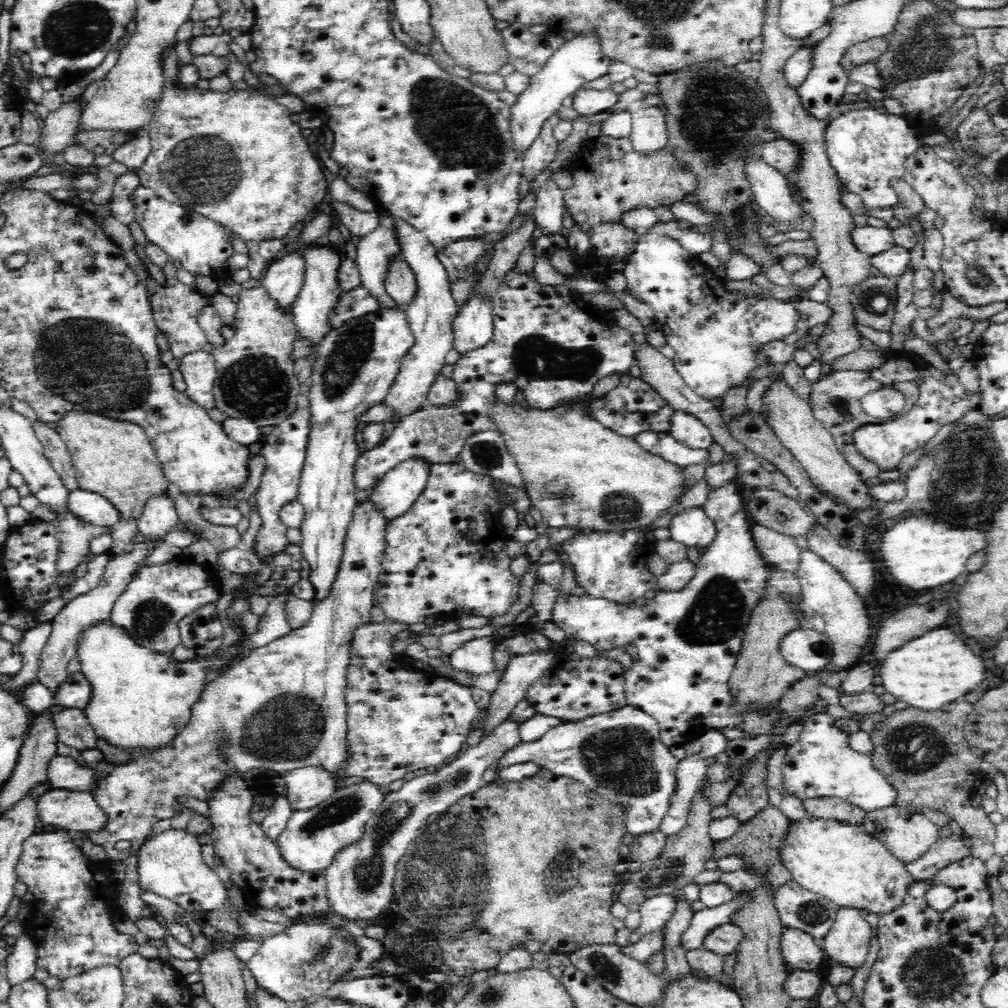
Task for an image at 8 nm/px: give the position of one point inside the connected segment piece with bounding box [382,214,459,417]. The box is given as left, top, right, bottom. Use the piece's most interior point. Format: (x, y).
(433, 309)

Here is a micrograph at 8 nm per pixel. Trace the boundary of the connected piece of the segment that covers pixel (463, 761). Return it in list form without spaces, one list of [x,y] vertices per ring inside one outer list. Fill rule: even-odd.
[[[505,718],[500,726],[484,737],[481,743],[468,747],[459,757],[453,757],[450,761],[437,769],[428,769],[422,776],[416,776],[406,781],[400,790],[385,794],[380,808],[366,821],[365,831],[358,842],[343,848],[332,861],[332,864],[324,871],[327,882],[327,897],[331,904],[331,910],[346,920],[370,920],[374,921],[380,912],[384,912],[393,900],[394,879],[397,873],[397,864],[401,856],[404,856],[408,845],[418,836],[419,831],[425,826],[430,816],[437,815],[448,810],[457,800],[467,794],[476,792],[484,785],[482,774],[486,769],[502,758],[507,750],[512,750],[521,741],[519,725]]]

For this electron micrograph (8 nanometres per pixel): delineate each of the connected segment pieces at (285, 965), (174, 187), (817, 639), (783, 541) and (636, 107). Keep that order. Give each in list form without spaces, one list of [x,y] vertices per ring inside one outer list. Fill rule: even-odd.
[[[318,922],[292,924],[288,930],[285,930],[284,927],[282,931],[262,938],[258,952],[254,954],[247,966],[250,973],[254,975],[258,988],[264,989],[266,993],[272,993],[272,995],[294,1004],[297,1004],[299,999],[316,1000],[320,995],[324,995],[342,976],[347,974],[356,964],[356,961],[361,958],[360,946],[356,945],[356,938],[354,938],[354,944],[344,944],[344,942],[340,942],[344,936],[348,936],[348,931],[336,930],[328,924],[318,924]]]
[[[169,53],[165,59],[165,72],[167,72],[165,89],[161,92],[160,100],[157,104],[157,109],[154,111],[154,117],[149,124],[149,132],[151,139],[151,152],[146,157],[146,162],[133,172],[139,176],[142,186],[154,190],[158,197],[162,200],[179,204],[191,209],[194,213],[200,213],[202,216],[224,224],[226,228],[233,233],[240,234],[243,240],[252,240],[252,242],[262,242],[262,240],[274,240],[274,238],[284,238],[289,230],[292,230],[295,224],[304,220],[308,212],[312,212],[329,192],[329,183],[326,176],[322,173],[322,164],[320,164],[318,154],[314,154],[310,150],[310,144],[306,138],[302,136],[302,127],[298,122],[294,122],[290,117],[292,114],[289,108],[274,101],[268,95],[251,90],[228,90],[228,92],[200,90],[195,84],[181,88],[177,82],[177,75],[181,70],[178,62],[178,56],[174,53]]]
[[[802,626],[779,640],[777,652],[785,664],[809,674],[827,668],[834,654],[834,645],[825,633]]]
[[[753,523],[752,537],[760,555],[770,566],[793,574],[793,570],[798,566],[800,550],[794,537],[775,532],[756,523]]]
[[[644,99],[627,106],[632,117],[630,141],[642,155],[654,155],[665,149],[668,141],[665,114],[657,105],[648,105]]]

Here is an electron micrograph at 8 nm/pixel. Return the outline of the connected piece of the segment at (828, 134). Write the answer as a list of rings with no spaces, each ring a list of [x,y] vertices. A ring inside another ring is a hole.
[[[850,105],[850,112],[837,116],[824,132],[828,161],[842,181],[843,190],[860,195],[870,208],[892,208],[899,198],[892,188],[894,178],[903,178],[909,157],[924,145],[923,134],[903,115],[878,112],[878,105]]]

